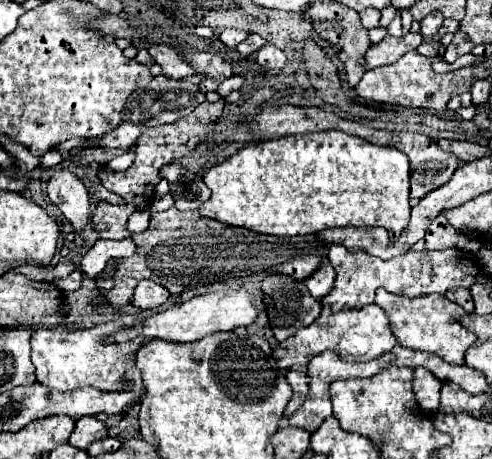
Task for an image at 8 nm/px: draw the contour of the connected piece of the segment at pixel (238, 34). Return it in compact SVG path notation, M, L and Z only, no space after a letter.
M228 28L220 34L220 40L228 46L228 48L234 48L236 44L240 44L248 34L244 30L236 30L236 28Z

